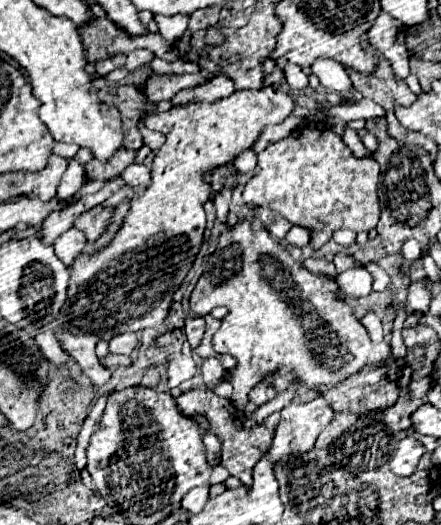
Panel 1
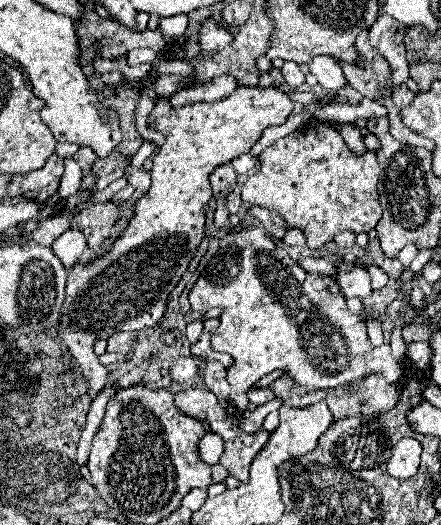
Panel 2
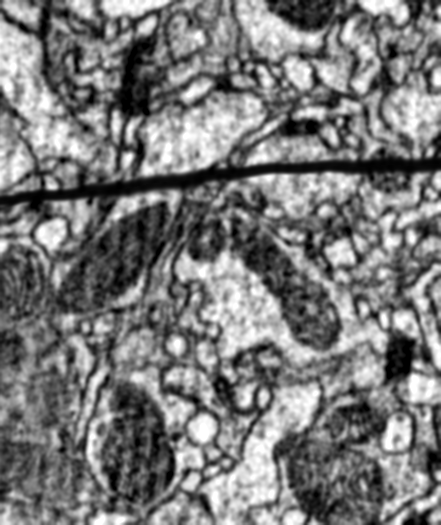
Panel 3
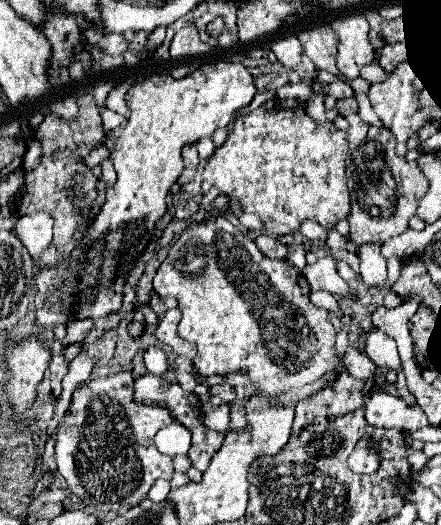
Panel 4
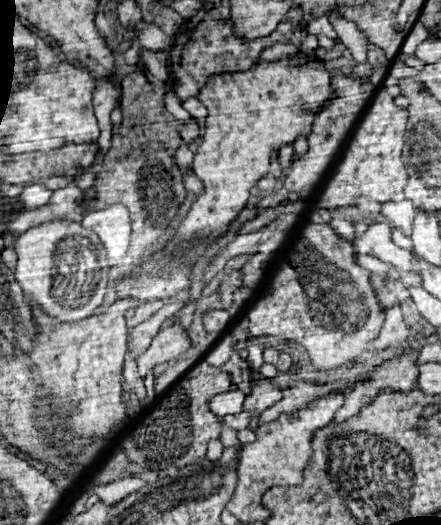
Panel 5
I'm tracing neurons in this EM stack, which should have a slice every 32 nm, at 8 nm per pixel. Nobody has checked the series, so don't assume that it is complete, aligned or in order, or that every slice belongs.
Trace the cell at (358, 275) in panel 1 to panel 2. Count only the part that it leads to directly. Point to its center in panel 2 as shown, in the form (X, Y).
(357, 284)

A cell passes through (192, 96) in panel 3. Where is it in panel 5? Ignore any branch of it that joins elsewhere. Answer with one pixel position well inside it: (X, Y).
(279, 51)

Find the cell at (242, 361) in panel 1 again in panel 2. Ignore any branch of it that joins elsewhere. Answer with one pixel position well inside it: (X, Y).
(275, 316)

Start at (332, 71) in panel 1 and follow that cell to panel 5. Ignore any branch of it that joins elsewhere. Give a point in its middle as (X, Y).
(347, 33)

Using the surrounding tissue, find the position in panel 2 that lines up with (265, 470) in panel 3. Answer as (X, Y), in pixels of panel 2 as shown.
(269, 490)

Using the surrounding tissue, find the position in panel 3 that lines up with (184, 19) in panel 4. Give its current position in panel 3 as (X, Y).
(176, 2)

